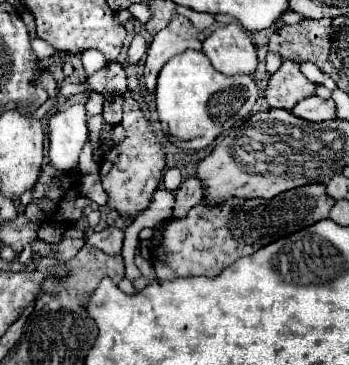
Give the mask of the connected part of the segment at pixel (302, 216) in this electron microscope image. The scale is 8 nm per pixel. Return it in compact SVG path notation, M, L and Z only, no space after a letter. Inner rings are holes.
M323 183L295 187L273 199L229 199L221 207L207 207L199 203L185 219L165 221L163 239L157 251L151 251L157 279L165 281L195 275L217 277L239 257L251 255L285 235L327 219L331 207L333 199L327 195Z

